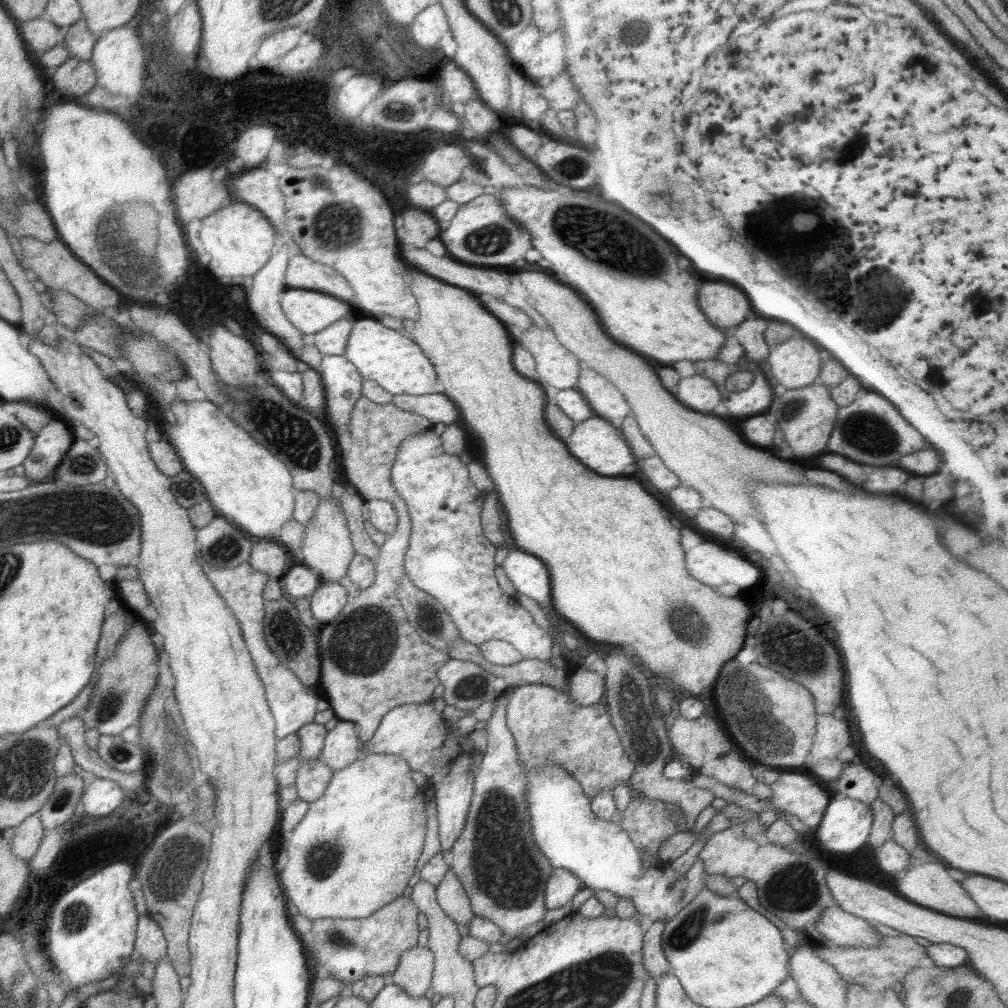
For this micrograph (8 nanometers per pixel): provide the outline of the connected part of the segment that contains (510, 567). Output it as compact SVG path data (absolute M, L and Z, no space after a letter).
M513 550L503 562L503 570L519 594L535 600L541 606L551 604L551 574L539 558Z

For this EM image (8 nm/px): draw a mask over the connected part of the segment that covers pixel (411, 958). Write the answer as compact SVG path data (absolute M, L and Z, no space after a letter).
M415 946L401 954L397 970L389 976L389 982L397 984L411 998L423 998L433 980L433 952L423 946Z

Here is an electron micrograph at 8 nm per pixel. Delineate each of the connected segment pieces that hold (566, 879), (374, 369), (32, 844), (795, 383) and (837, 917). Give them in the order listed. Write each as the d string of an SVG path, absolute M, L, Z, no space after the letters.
M553 870L545 888L545 906L547 910L557 910L583 890L583 882L569 870Z
M355 316L355 324L351 328L351 334L345 344L347 362L351 362L357 370L357 374L363 380L373 380L377 386L387 390L393 396L409 394L409 396L423 396L423 394L437 394L435 392L435 372L429 362L429 358L423 354L423 350L413 344L411 340L403 338L395 330L389 330L381 326L379 318L361 318Z
M31 814L27 816L17 828L15 828L15 836L11 840L13 844L13 854L15 858L23 860L23 862L31 862L39 844L41 844L41 838L45 836L45 830L41 828L41 820L39 820L39 814Z
M789 338L771 348L767 364L773 384L781 384L785 390L811 386L823 366L819 348L805 338Z
M825 908L815 922L815 930L829 938L831 942L839 946L853 946L853 948L871 948L879 946L881 934L877 934L869 922L863 918L857 918L843 908Z

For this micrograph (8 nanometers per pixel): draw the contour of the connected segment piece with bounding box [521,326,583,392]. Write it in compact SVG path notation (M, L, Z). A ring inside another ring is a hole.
M529 326L521 336L521 346L531 352L537 380L543 386L549 384L559 392L567 388L577 388L579 372L583 366L579 364L577 356L565 350L565 346L561 346L561 342L551 330Z

